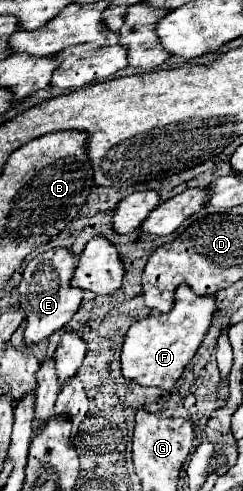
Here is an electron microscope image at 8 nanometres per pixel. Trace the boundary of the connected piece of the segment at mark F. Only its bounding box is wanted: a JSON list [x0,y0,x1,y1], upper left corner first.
[122,284,216,390]

